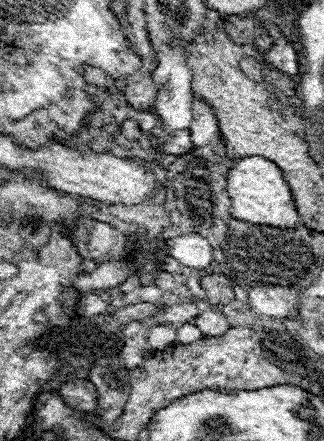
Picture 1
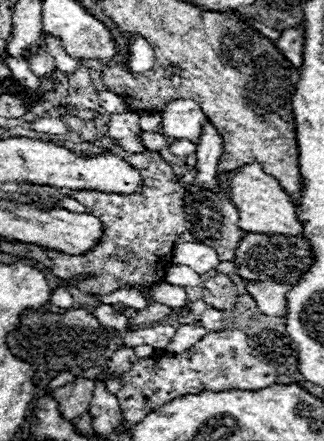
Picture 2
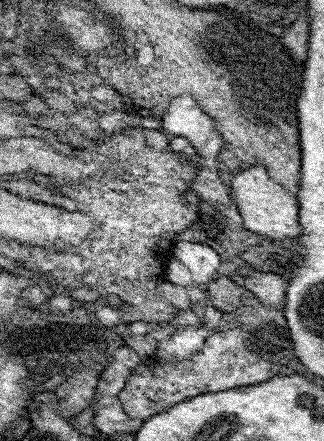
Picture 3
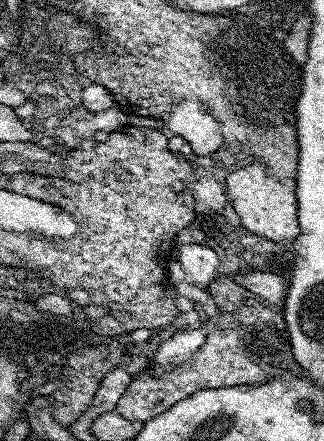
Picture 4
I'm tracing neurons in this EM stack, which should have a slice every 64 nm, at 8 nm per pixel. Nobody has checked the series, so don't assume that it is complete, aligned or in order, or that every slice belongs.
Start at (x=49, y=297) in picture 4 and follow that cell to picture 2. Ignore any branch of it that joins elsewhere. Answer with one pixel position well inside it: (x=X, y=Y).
(x=60, y=298)

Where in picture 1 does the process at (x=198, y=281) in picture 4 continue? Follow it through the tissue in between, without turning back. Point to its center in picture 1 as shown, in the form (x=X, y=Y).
(x=192, y=250)

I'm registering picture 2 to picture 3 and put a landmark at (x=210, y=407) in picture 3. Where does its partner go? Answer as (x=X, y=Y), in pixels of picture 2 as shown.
(x=207, y=407)

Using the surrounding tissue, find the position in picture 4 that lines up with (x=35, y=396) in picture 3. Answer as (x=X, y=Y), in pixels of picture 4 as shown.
(x=34, y=399)

